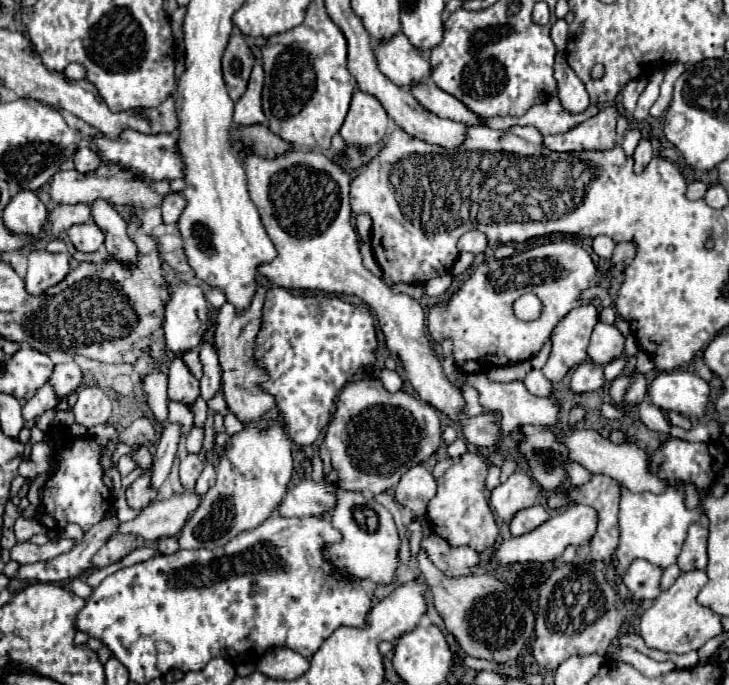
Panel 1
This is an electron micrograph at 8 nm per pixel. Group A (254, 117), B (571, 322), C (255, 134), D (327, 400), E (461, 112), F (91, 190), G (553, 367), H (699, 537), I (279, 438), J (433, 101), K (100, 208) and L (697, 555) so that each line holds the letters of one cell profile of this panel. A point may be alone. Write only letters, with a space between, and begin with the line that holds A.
A
B G
C
D
E J
F
H L
I
K

